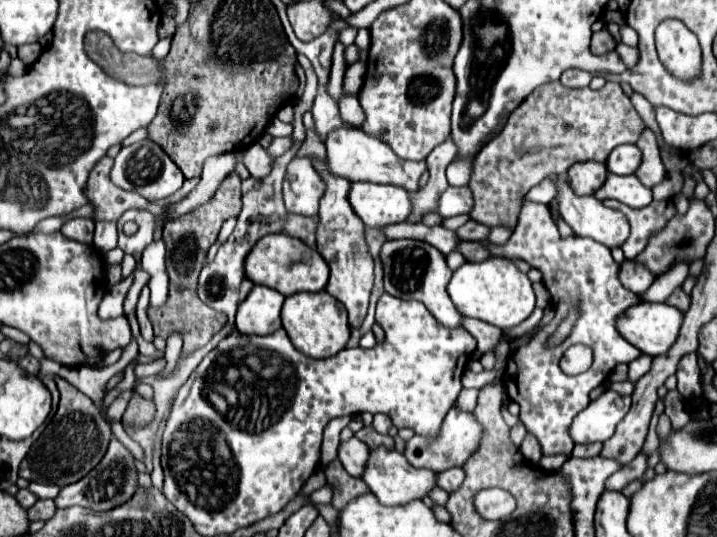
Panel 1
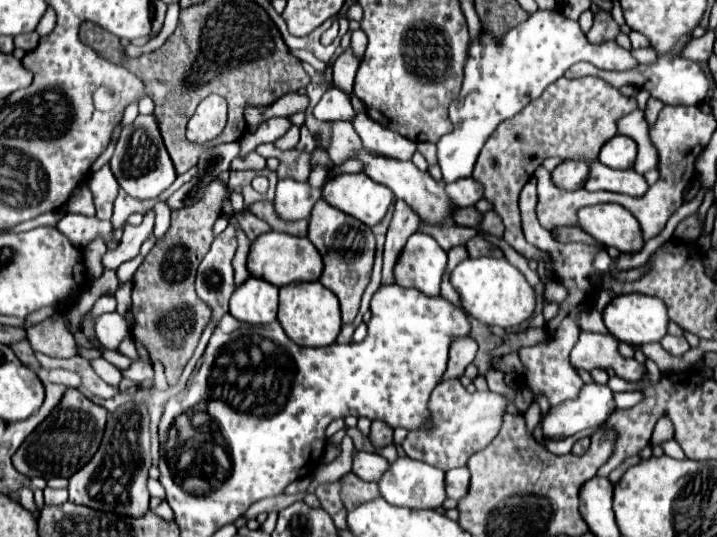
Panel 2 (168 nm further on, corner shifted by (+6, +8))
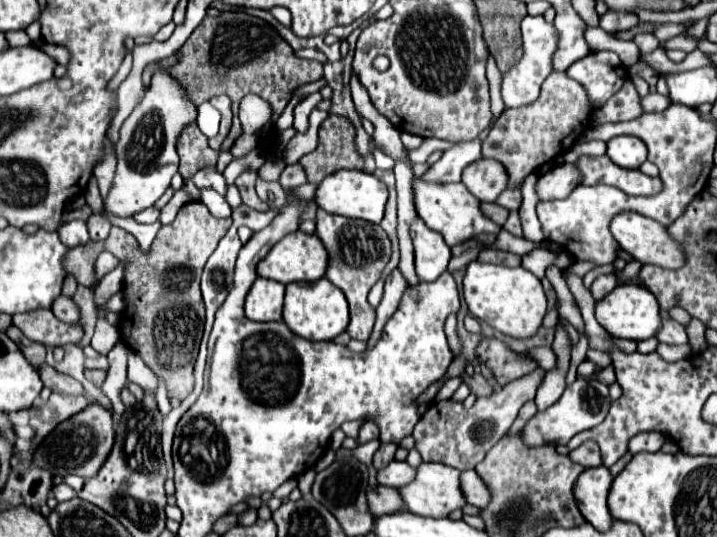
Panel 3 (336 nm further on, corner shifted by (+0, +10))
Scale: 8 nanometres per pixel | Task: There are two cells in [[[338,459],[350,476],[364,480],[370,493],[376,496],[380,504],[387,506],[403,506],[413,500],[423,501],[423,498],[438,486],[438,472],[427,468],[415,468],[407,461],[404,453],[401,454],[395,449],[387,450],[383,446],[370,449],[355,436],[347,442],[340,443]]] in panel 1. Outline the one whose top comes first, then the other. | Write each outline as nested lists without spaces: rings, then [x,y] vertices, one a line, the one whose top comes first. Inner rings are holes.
[[[355,436],[347,442],[340,443],[338,459],[350,476],[362,479],[369,458],[370,448]]]
[[[380,446],[370,449],[370,458],[367,461],[362,480],[369,487],[370,493],[376,496],[380,504],[387,506],[403,506],[413,500],[421,500],[438,486],[437,473],[427,468],[415,468],[411,465],[404,453],[397,450],[387,450]]]

